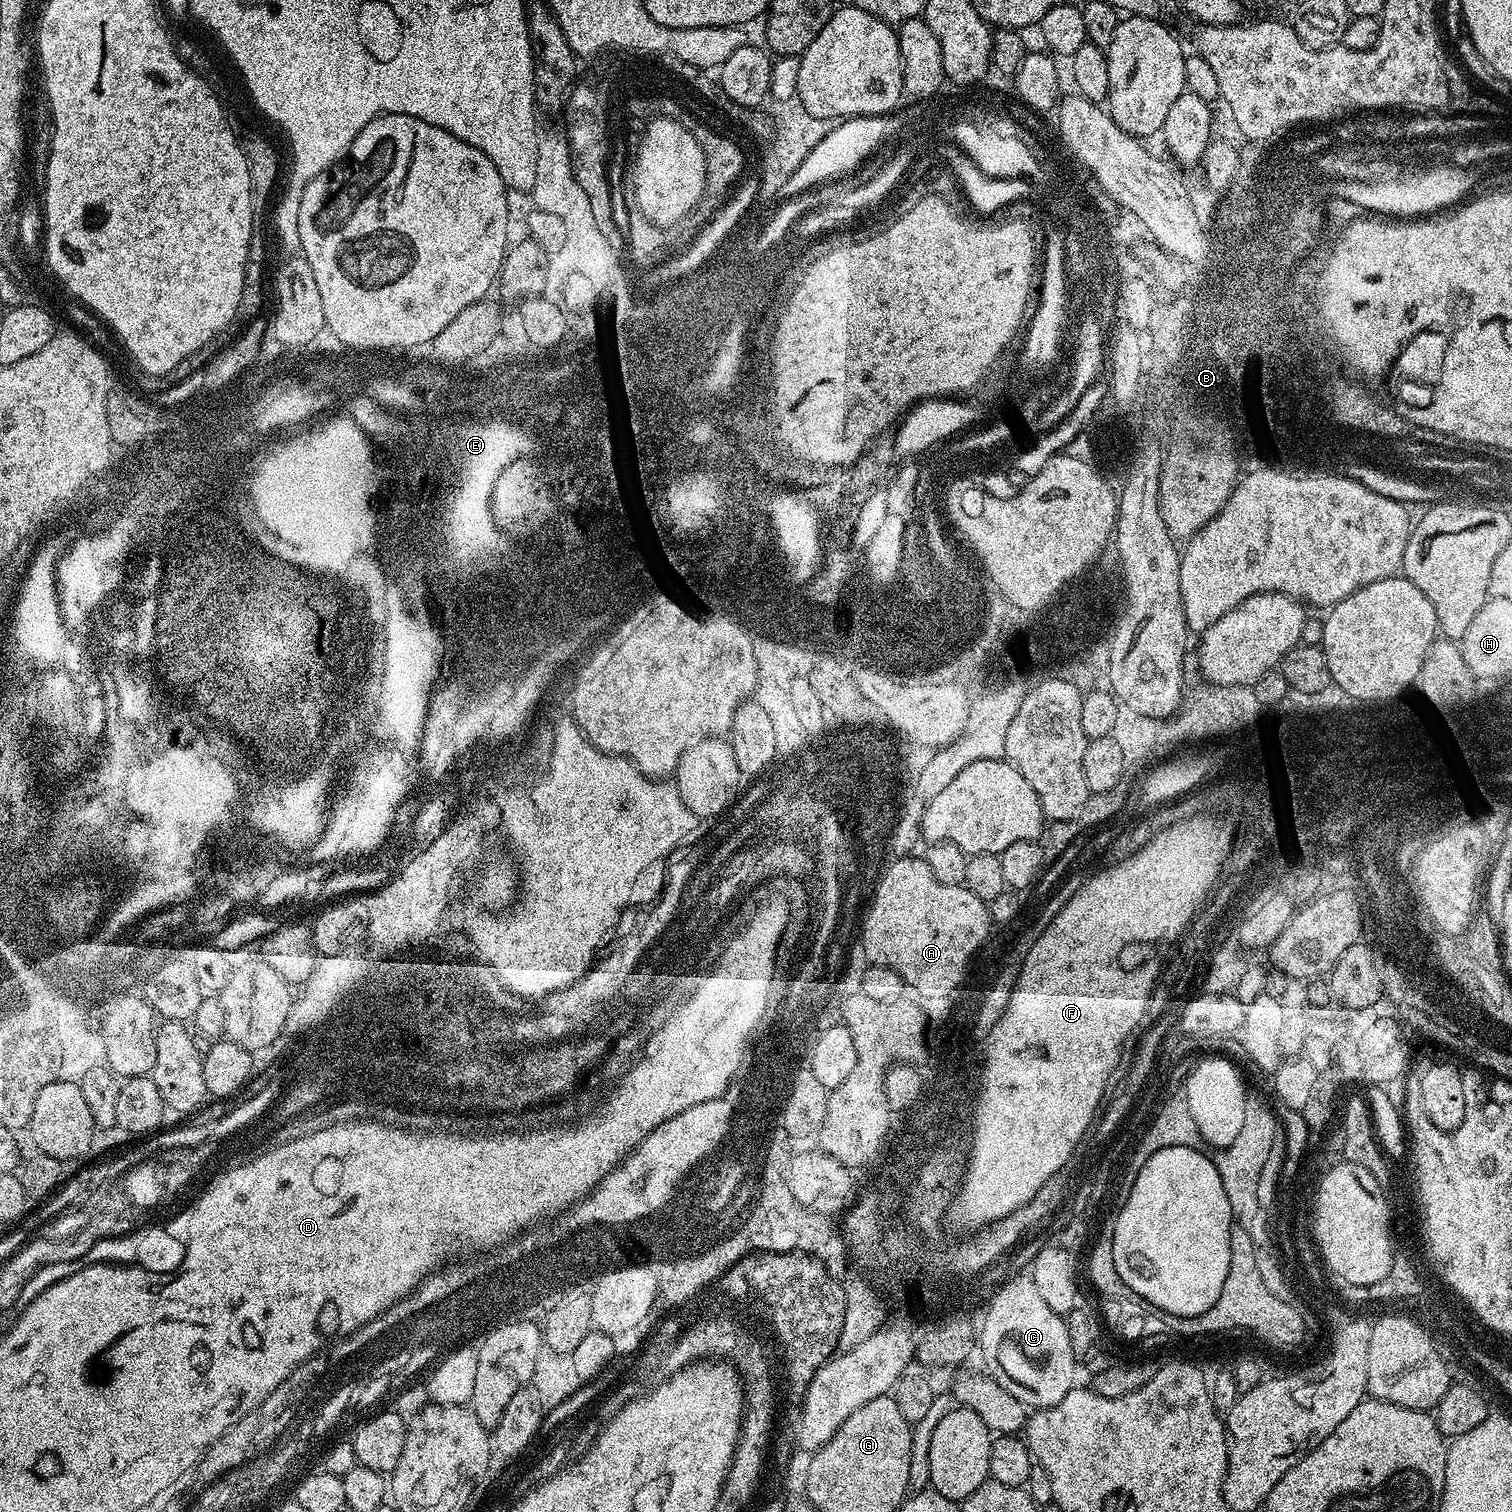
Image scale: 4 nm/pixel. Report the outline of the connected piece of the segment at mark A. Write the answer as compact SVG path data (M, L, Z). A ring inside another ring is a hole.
M915 855L901 856L891 861L893 864L883 869L876 882L875 891L870 897L870 903L866 908L868 917L864 920L864 956L868 959L869 965L881 964L890 970L894 970L903 977L905 985L909 989L913 988L916 992L928 992L935 994L938 990L954 989L957 981L962 979L964 966L966 962L970 962L970 953L977 946L984 946L985 941L989 939L988 928L990 929L990 917L988 914L988 904L983 900L979 900L974 894L970 894L970 890L963 886L946 886L943 882L938 882L938 878L934 878L934 874L930 874L930 866L923 858L917 858Z

